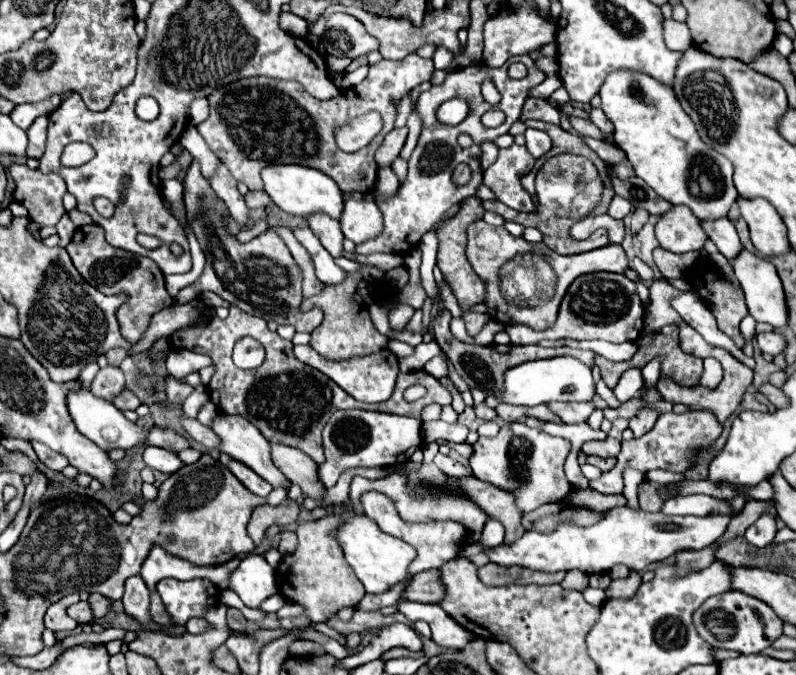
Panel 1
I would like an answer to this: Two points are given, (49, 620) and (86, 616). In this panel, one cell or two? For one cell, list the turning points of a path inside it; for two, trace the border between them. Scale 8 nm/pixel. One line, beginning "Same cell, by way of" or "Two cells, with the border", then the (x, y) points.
Two cells, with the border (80, 627), (79, 623), (76, 620), (73, 620), (72, 617), (70, 617), (66, 613), (66, 609), (70, 605), (79, 603), (81, 601)

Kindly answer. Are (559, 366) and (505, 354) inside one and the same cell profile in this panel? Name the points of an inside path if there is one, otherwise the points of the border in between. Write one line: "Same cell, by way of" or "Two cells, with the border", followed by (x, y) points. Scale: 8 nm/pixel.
Two cells, with the border (488, 395), (493, 395), (503, 389), (504, 373), (508, 369), (521, 365), (526, 361), (572, 356), (579, 359), (592, 370)

